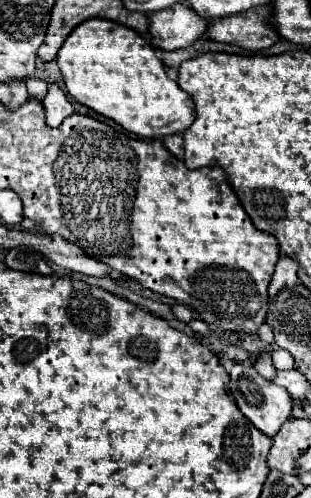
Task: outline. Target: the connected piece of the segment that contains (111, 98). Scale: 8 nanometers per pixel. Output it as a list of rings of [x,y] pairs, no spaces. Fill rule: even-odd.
[[[100,18],[82,22],[60,48],[56,62],[68,94],[78,104],[114,120],[132,134],[156,140],[156,136],[180,134],[194,122],[192,98],[168,78],[154,48],[126,26]]]

